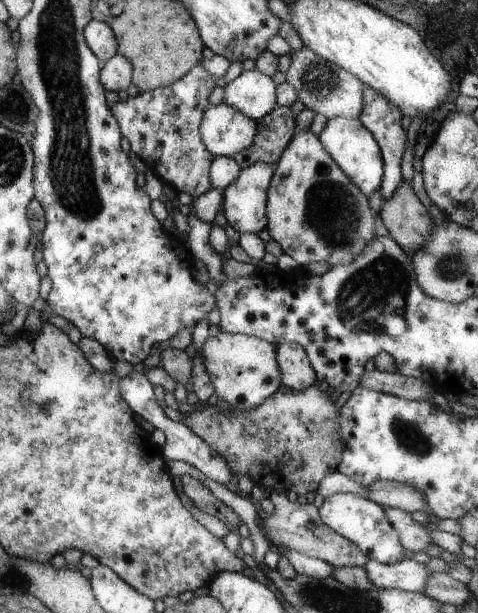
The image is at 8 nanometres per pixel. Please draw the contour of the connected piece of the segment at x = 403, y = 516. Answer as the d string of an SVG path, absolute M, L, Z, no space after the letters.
M394 507L386 508L385 513L397 530L402 546L408 552L427 552L434 544L426 527L414 521L411 513Z

